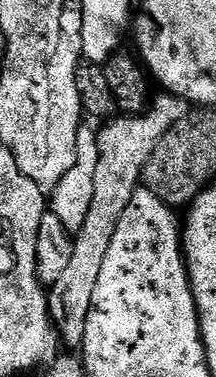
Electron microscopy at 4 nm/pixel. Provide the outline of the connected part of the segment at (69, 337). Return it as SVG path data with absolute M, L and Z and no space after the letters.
M162 92L151 101L145 111L137 116L115 116L105 123L103 130L97 131L100 160L96 164L96 193L92 196L92 204L88 217L84 220L84 228L80 228L74 235L74 251L65 272L56 280L56 284L48 287L46 299L50 309L50 320L59 339L74 348L81 347L84 340L84 328L88 328L88 312L92 308L92 296L96 293L96 284L100 280L100 271L104 259L108 257L108 248L112 244L112 236L120 225L120 216L124 216L124 208L128 208L128 200L132 200L132 192L140 189L142 173L156 148L160 144L168 124L179 122L188 113L188 103L185 98L178 98L175 94Z

